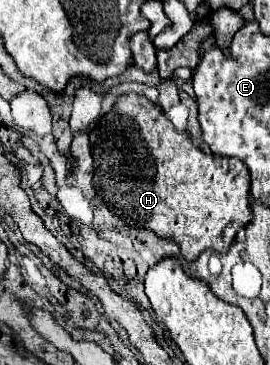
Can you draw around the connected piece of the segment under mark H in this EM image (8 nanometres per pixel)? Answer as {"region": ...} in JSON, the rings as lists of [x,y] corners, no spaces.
{"region":[[[122,94],[118,96],[116,104],[112,106],[110,112],[106,112],[104,116],[100,116],[94,124],[94,128],[90,130],[90,150],[94,156],[94,188],[98,192],[98,196],[104,200],[104,204],[120,204],[118,208],[122,208],[122,212],[130,212],[130,220],[154,230],[160,238],[170,238],[174,242],[180,244],[182,254],[186,256],[186,260],[196,260],[204,250],[216,250],[220,254],[228,252],[228,248],[234,242],[234,236],[238,232],[238,228],[244,228],[250,218],[252,218],[252,210],[250,210],[250,176],[248,176],[248,168],[244,168],[244,162],[236,160],[236,158],[220,158],[214,154],[204,154],[198,146],[192,144],[190,136],[186,132],[180,132],[172,126],[172,122],[168,120],[168,116],[162,112],[160,106],[156,106],[154,102],[150,102],[146,96],[140,94]]]}

